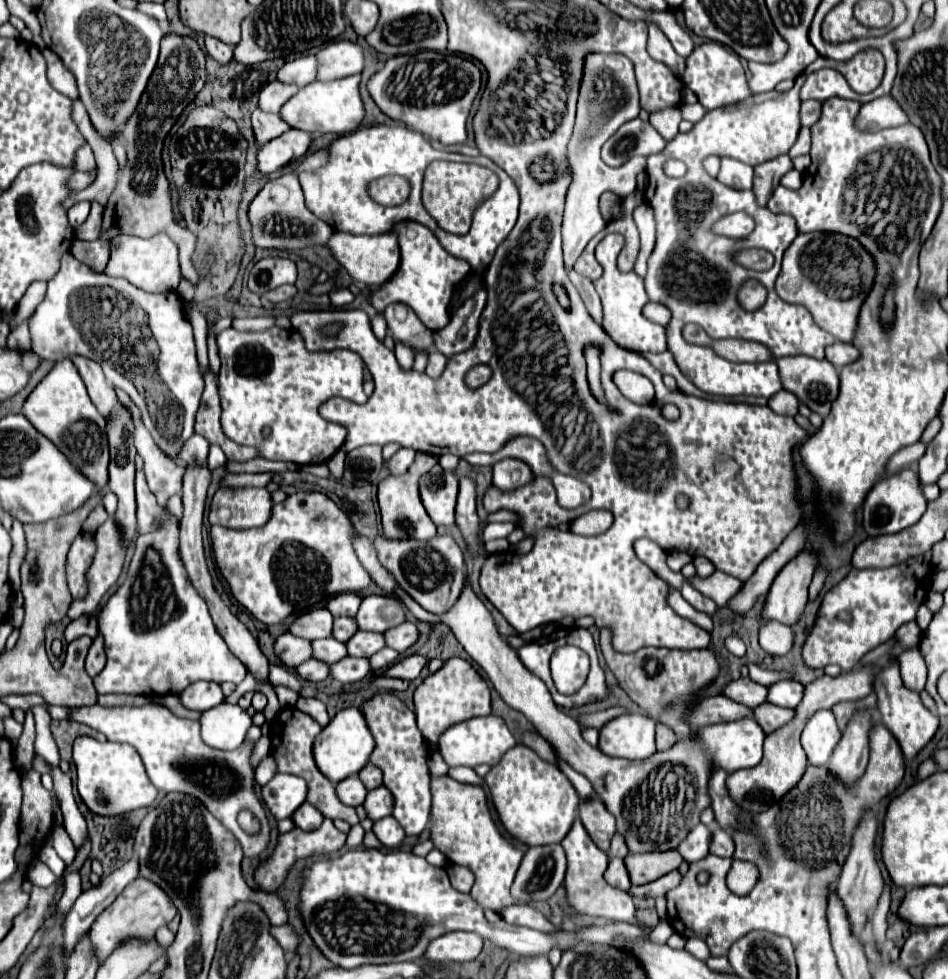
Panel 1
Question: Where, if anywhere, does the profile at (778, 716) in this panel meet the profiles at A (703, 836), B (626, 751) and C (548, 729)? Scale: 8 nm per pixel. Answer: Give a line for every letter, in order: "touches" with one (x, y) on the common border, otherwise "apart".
A: apart
B: apart
C: touches (759, 725)

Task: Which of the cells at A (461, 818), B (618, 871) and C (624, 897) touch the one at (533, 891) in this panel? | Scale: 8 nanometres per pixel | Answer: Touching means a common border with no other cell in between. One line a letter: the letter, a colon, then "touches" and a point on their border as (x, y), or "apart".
A: touches (514, 880)
B: apart
C: touches (566, 862)

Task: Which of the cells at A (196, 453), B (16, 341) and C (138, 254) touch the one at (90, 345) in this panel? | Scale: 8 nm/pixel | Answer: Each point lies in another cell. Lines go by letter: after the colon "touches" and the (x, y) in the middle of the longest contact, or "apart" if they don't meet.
A: touches (184, 444)
B: touches (29, 335)
C: touches (136, 285)

